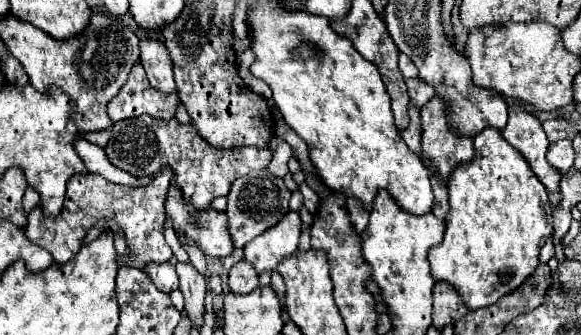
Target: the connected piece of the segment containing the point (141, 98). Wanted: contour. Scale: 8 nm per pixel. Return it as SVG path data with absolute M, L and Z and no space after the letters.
M137 62L131 68L129 78L121 92L107 104L107 114L113 122L141 114L169 120L175 116L177 104L179 104L177 94L161 94L159 90L151 88L143 66Z

